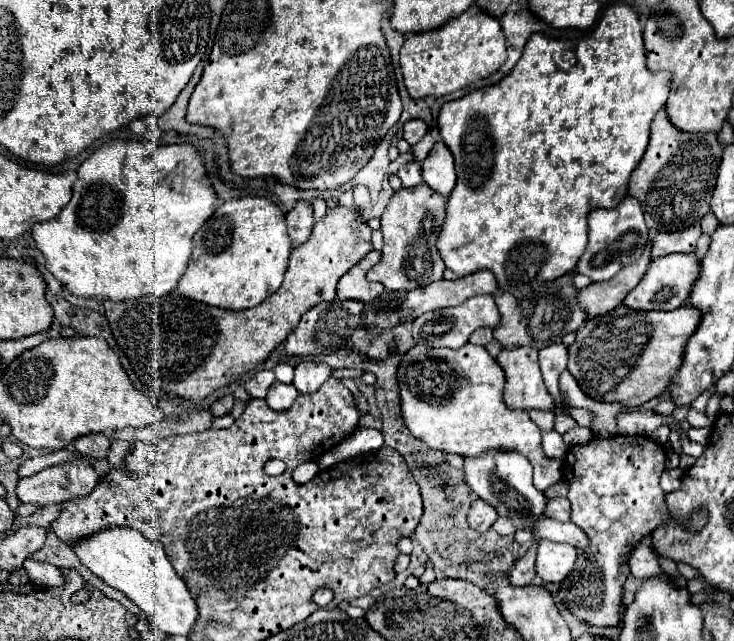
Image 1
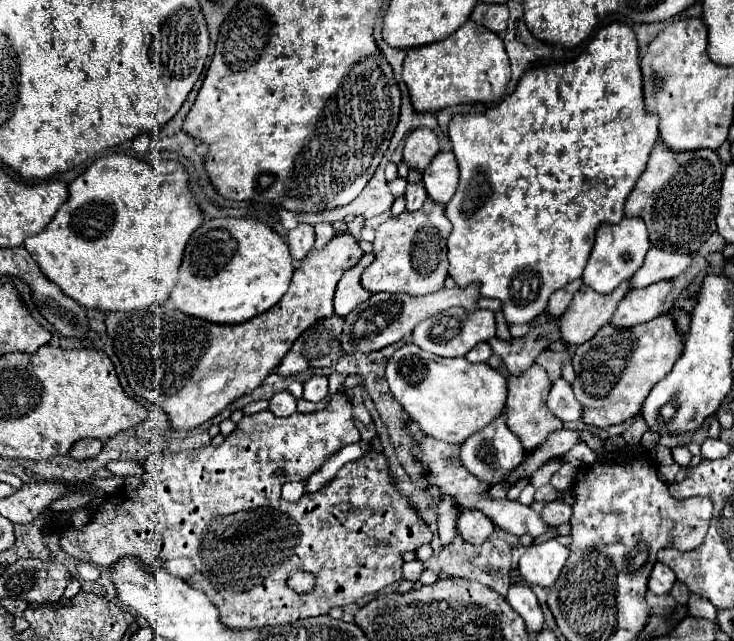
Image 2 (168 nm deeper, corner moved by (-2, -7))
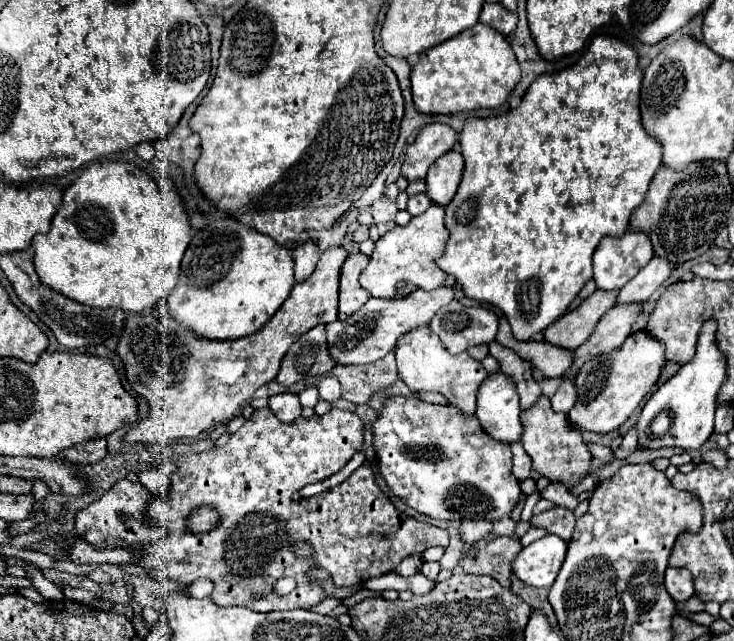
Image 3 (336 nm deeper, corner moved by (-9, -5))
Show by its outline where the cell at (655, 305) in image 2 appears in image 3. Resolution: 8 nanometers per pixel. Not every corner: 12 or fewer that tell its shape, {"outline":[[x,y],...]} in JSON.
{"outline":[[643,303],[615,305],[589,341],[575,349],[563,377],[575,377],[593,355],[623,345]]}

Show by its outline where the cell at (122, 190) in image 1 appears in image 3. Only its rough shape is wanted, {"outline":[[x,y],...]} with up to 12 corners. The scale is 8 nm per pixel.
{"outline":[[125,161],[33,237],[51,289],[139,313],[179,281],[189,213]]}

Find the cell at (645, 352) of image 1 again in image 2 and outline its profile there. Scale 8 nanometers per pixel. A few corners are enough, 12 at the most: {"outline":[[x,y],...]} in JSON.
{"outline":[[660,315],[576,347],[582,421],[636,417],[686,335]]}

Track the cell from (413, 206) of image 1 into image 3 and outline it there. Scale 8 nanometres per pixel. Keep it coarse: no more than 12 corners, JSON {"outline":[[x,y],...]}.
{"outline":[[431,203],[375,241],[359,277],[373,297],[401,281],[425,291],[447,275],[435,261],[449,229]]}

